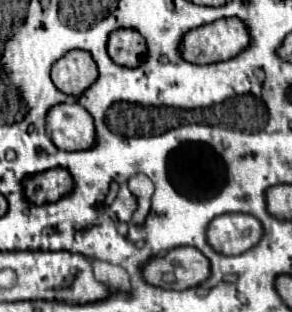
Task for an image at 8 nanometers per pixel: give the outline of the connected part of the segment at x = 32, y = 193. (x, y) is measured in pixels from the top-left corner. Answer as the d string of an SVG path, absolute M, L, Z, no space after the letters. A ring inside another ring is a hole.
M62 167L30 175L22 181L24 197L34 205L58 201L60 197L64 197L66 193L72 191L72 185L74 183L72 183L68 169L62 169Z

